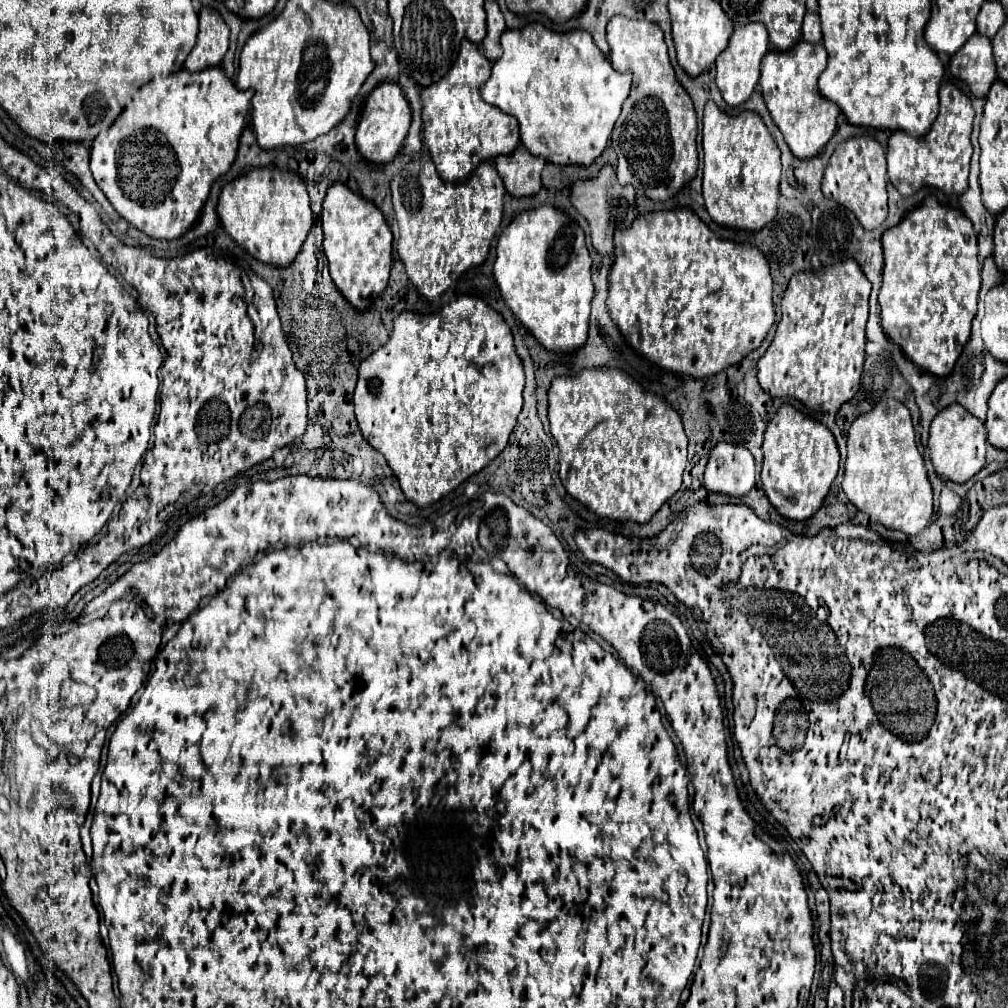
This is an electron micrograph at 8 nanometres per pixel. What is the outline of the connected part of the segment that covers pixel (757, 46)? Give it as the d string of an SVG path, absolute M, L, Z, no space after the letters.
M750 23L746 27L734 29L728 47L716 59L716 85L718 85L724 101L730 107L742 105L756 89L758 79L760 79L760 61L766 55L768 47L770 47L768 31L762 23Z

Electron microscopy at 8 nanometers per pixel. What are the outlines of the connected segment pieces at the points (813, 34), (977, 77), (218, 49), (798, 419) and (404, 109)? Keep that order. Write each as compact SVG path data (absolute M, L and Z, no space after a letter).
M808 11L804 15L804 25L802 25L802 39L808 43L820 43L822 39L822 29L820 29L820 17L814 11Z
M974 33L948 61L950 73L958 79L962 79L964 83L968 83L970 91L974 97L986 97L986 93L990 91L990 85L996 81L994 75L994 59L992 59L992 47L990 47L990 39Z
M210 7L200 9L200 33L196 47L186 57L184 67L188 71L202 71L206 67L218 67L228 51L230 29L224 19Z
M782 405L770 419L764 433L762 491L768 501L788 519L804 521L812 517L824 503L830 485L838 473L838 447L832 431L822 423L802 415L792 405Z
M380 83L366 99L366 105L362 109L358 129L356 129L356 147L362 153L362 157L370 163L390 163L402 149L404 139L408 135L412 121L410 105L398 87L398 83Z

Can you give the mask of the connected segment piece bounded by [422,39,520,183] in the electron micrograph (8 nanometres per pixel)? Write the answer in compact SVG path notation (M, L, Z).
M464 39L454 67L438 83L422 89L424 145L430 151L438 175L448 183L466 181L480 163L492 161L498 155L512 155L520 143L518 121L488 105L480 95L480 85L488 81L490 73L492 65L484 57L482 49Z

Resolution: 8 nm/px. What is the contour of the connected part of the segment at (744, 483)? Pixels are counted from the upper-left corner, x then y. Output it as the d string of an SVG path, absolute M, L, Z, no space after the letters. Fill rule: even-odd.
M718 443L704 471L704 489L742 497L754 485L754 455L740 445Z

